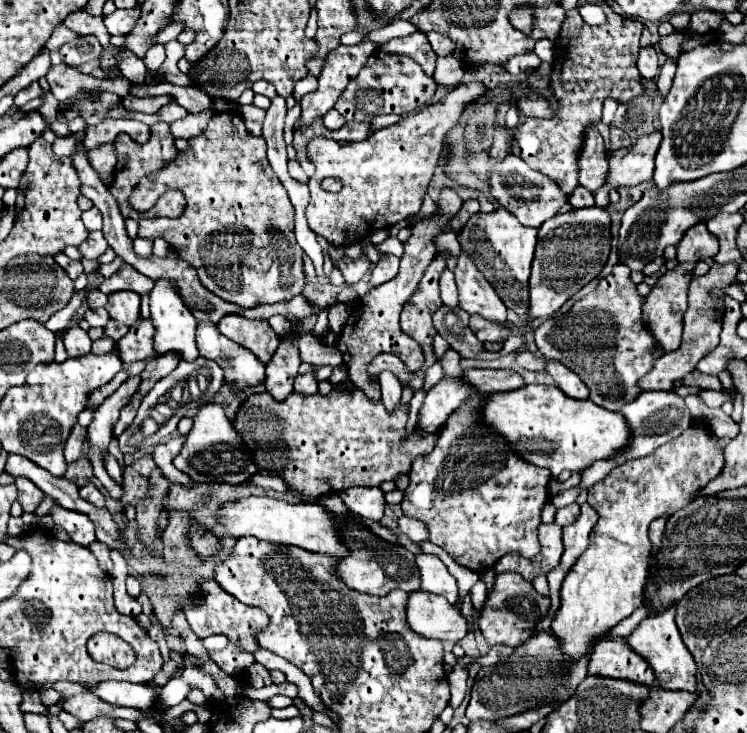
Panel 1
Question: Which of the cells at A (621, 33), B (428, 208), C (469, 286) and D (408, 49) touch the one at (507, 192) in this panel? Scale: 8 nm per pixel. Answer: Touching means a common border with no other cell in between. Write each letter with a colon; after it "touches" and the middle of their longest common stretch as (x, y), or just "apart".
A: touches (541, 172)
B: apart
C: apart
D: apart

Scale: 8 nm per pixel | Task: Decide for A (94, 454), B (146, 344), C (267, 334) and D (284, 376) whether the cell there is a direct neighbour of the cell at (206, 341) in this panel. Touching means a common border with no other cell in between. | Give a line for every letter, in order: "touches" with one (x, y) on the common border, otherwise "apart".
A: apart
B: apart
C: touches (239, 344)
D: touches (264, 373)

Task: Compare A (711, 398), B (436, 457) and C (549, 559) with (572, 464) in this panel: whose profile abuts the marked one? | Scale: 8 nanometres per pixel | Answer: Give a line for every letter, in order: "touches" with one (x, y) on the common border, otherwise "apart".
A: apart
B: touches (507, 442)
C: apart

